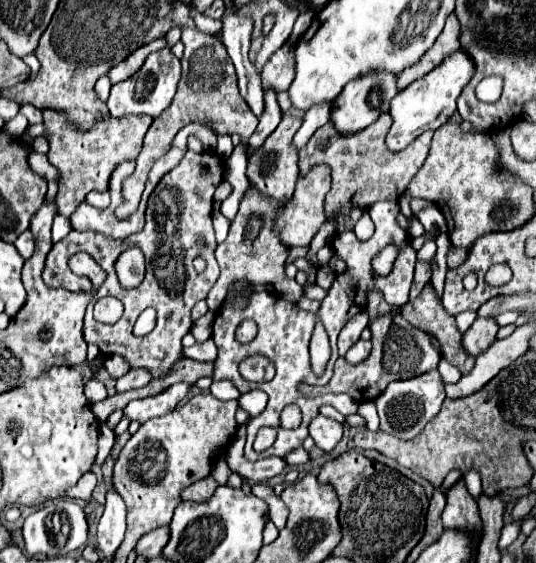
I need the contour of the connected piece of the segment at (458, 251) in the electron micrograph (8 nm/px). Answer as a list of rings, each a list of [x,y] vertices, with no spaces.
[[[450,246],[450,252],[448,252],[448,256],[446,256],[446,262],[450,264],[450,268],[456,268],[456,266],[460,266],[464,260],[466,260],[466,250],[464,248],[456,248],[456,246]]]

